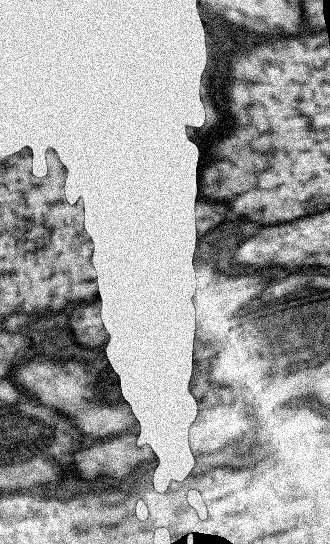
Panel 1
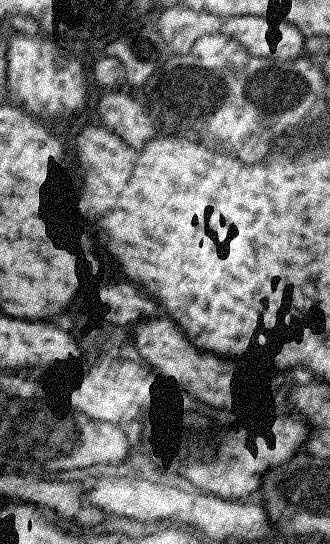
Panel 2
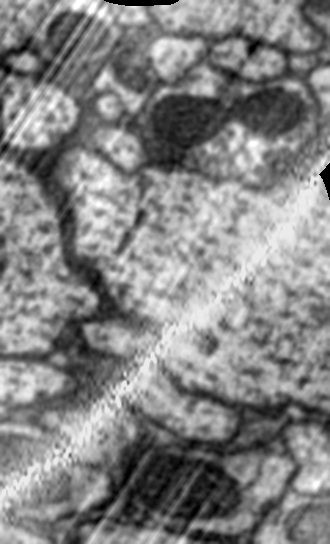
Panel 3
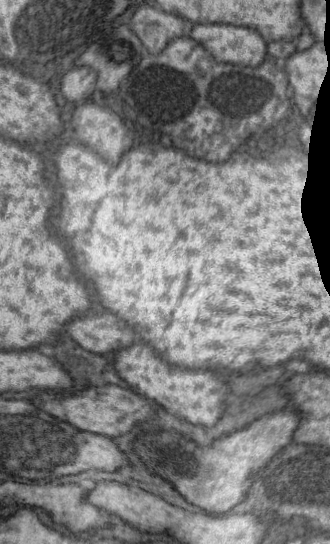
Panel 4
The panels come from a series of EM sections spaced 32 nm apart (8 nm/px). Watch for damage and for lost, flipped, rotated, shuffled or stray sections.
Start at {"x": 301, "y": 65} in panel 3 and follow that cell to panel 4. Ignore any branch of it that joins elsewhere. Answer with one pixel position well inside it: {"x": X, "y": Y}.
{"x": 279, "y": 50}

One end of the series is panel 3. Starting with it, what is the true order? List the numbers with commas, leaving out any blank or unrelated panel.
3, 1, 2, 4

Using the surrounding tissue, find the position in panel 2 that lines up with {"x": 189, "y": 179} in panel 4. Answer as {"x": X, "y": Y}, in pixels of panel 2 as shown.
{"x": 220, "y": 179}

